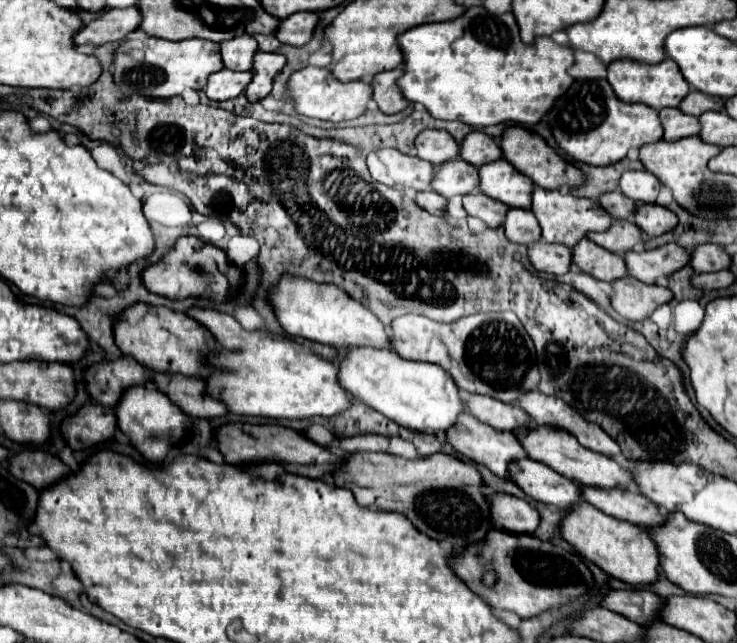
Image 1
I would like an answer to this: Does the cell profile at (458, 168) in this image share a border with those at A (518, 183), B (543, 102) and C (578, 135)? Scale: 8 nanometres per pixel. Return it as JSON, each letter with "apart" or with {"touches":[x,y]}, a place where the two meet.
{"A":{"touches":[477,179]},"B":"apart","C":"apart"}

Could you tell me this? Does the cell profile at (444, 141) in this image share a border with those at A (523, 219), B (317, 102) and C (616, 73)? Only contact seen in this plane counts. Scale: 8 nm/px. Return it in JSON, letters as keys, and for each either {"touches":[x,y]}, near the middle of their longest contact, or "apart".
{"A":"apart","B":"apart","C":"apart"}

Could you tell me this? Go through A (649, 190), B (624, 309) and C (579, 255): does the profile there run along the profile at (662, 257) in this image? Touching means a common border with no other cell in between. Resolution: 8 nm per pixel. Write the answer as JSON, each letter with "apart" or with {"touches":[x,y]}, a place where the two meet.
{"A":"apart","B":{"touches":[640,280]},"C":{"touches":[624,263]}}

